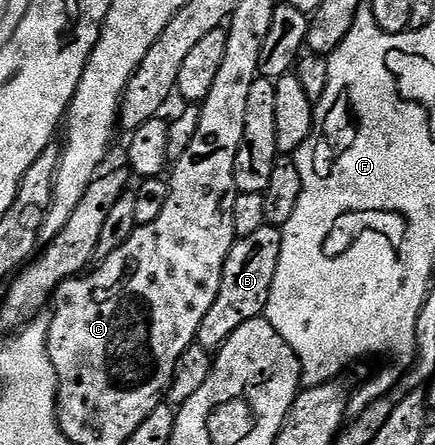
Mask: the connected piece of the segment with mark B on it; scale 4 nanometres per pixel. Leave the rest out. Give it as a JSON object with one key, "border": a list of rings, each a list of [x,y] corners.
{"border":[[[266,225],[250,233],[250,237],[237,238],[222,269],[222,285],[218,289],[218,297],[214,297],[210,313],[206,313],[206,317],[202,317],[202,325],[198,325],[196,342],[201,343],[207,351],[219,351],[223,343],[230,341],[230,333],[234,333],[238,325],[246,325],[246,321],[261,318],[267,312],[274,273],[278,273],[283,236],[281,228]]]}

